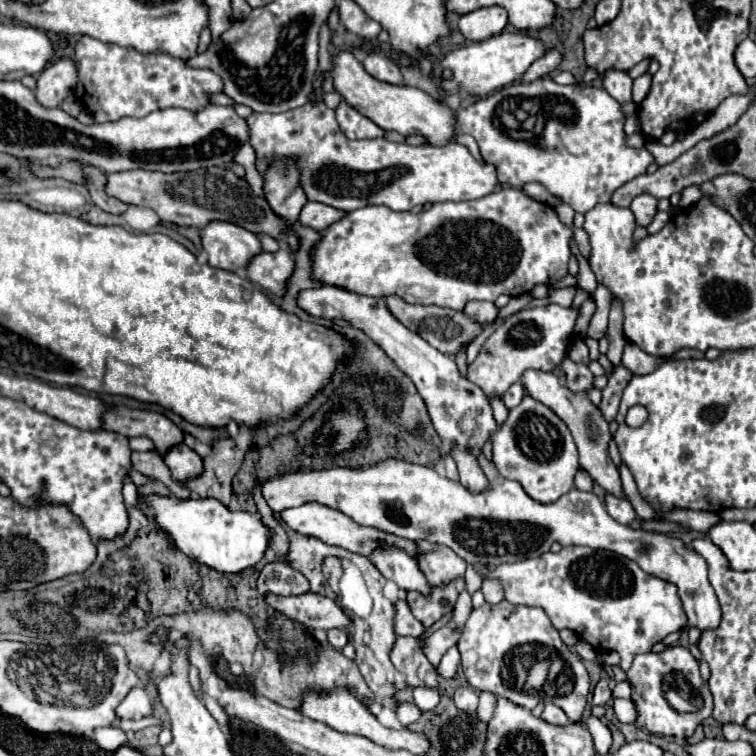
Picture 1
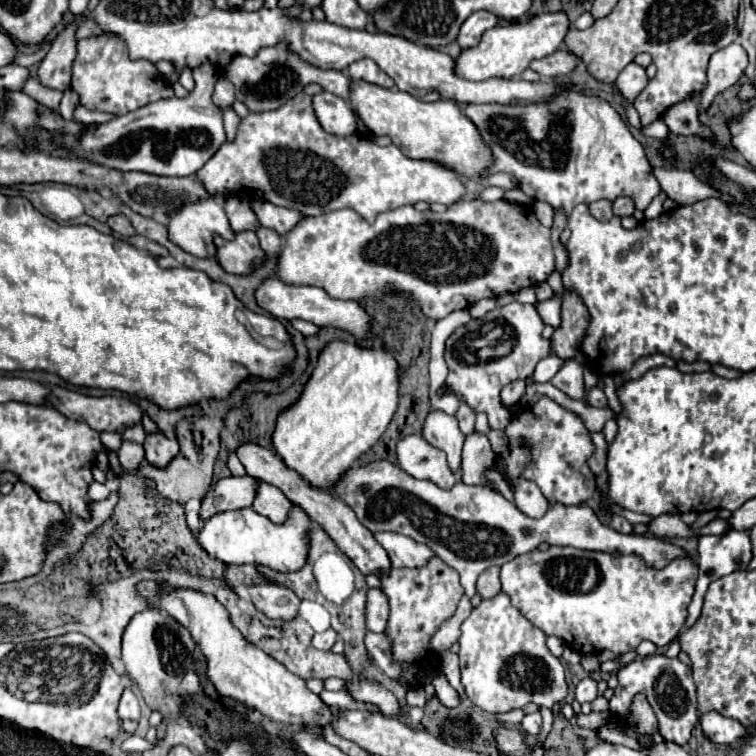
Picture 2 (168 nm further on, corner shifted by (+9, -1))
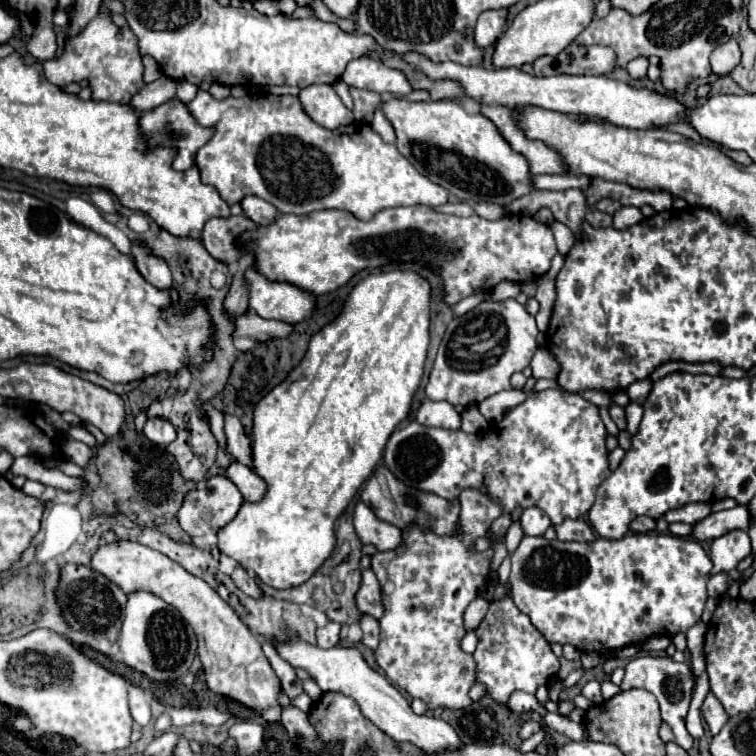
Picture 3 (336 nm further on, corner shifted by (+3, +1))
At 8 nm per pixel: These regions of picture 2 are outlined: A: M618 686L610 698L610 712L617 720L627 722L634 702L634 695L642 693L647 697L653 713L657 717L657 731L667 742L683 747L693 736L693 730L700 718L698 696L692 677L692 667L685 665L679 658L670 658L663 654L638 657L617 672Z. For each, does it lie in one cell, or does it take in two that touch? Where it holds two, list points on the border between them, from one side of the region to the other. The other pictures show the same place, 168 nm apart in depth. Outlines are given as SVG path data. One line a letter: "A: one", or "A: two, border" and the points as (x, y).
A: one

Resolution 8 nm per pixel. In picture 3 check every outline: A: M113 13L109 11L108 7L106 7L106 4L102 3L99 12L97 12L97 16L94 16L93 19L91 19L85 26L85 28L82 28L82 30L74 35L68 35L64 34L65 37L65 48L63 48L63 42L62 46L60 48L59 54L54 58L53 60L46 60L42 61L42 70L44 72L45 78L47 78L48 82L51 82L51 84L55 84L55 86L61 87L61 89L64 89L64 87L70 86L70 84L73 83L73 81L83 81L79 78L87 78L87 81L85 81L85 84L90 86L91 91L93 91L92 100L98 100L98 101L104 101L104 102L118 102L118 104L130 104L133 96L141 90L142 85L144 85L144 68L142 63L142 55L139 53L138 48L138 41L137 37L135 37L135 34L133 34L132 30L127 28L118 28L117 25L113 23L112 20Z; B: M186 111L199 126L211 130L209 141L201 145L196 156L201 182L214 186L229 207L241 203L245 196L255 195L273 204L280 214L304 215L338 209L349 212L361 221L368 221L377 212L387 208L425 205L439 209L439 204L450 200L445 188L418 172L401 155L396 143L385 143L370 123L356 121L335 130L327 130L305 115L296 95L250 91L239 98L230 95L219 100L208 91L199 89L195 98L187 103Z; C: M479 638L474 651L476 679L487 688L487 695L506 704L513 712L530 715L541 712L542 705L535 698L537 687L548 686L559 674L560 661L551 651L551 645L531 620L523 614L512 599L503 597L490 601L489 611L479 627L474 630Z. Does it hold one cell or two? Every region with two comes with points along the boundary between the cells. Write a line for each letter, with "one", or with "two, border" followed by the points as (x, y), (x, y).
A: one
B: one
C: two, border (533, 695), (526, 691), (515, 689), (508, 696), (507, 704)

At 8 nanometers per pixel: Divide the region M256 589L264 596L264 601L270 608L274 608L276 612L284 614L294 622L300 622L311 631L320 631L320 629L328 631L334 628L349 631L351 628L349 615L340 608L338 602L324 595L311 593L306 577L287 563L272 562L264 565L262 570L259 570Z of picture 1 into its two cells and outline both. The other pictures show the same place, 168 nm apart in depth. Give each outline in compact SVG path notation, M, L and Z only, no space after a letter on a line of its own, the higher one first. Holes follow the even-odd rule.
M272 562L259 570L256 589L263 596L266 593L275 593L282 597L292 597L310 592L310 584L302 573L287 563Z
M275 593L264 594L264 601L276 612L284 614L285 617L300 622L311 631L339 628L349 631L351 621L346 611L343 611L334 599L316 593L304 593L282 597Z

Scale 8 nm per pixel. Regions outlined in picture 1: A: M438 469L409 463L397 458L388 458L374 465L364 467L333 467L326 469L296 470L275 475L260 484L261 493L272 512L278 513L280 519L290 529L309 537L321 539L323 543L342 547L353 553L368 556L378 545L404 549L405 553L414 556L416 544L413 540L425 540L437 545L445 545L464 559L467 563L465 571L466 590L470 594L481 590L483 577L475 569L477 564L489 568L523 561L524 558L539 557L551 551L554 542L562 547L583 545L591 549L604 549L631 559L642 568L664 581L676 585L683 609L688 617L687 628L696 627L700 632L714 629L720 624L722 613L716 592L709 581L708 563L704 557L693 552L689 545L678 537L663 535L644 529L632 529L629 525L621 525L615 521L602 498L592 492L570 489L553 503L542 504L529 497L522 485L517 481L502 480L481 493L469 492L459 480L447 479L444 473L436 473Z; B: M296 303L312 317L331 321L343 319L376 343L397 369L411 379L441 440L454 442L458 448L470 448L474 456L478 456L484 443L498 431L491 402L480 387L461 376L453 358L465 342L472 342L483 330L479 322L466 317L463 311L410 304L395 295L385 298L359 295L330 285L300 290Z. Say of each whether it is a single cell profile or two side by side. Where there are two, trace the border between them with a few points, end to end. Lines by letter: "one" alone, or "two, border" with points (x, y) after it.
A: two, border (278, 513), (304, 502), (319, 502), (340, 510), (358, 524), (412, 540)
B: two, border (385, 298), (387, 308), (403, 324), (417, 332), (442, 352), (452, 356)

